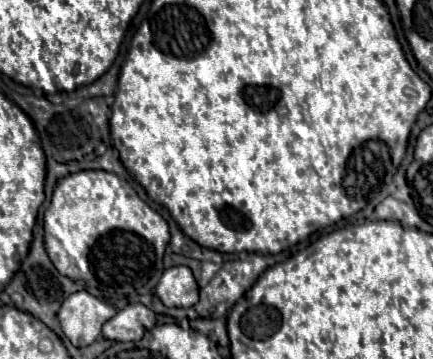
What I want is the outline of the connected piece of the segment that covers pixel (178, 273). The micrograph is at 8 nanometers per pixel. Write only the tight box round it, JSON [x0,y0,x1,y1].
[155,266,199,308]

